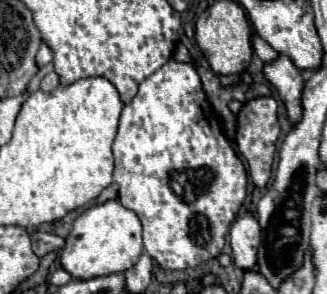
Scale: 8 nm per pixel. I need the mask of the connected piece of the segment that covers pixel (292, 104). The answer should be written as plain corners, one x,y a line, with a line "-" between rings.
281,55
271,65
265,65
263,71
265,71
265,77
277,87
281,99
287,105
289,119
291,119
291,123
295,123
301,117
301,105
299,105
299,97
301,97
301,89
303,89
301,71
285,55

